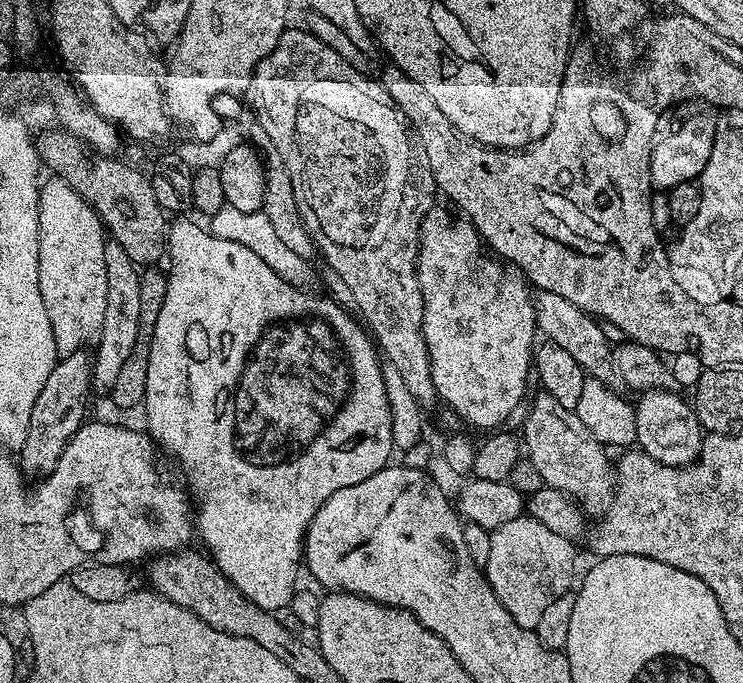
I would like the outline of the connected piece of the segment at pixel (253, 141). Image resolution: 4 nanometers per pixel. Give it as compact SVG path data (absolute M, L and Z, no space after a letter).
M222 94L212 99L212 105L216 113L220 115L221 121L232 124L237 124L242 131L245 132L247 139L253 148L263 153L264 166L264 206L262 211L266 218L270 220L274 226L275 233L278 234L280 241L287 245L288 249L294 250L295 254L304 257L311 257L311 252L314 252L314 245L312 243L312 236L306 230L306 226L302 222L302 218L296 209L294 202L294 188L290 182L290 174L286 174L286 166L282 162L282 158L276 151L273 150L270 138L266 134L266 130L262 130L262 126L256 121L256 113L252 111L247 103L243 104L243 99L240 96L230 96Z

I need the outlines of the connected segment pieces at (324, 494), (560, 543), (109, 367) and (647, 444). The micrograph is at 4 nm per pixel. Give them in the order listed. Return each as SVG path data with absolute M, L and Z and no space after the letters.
M178 218L173 220L176 221L174 221L173 224L171 221L171 227L169 227L166 232L166 261L168 260L168 268L166 267L166 275L168 278L166 298L162 302L162 310L158 310L158 322L154 322L154 326L150 330L152 340L150 339L150 343L148 344L148 369L146 370L146 390L144 391L143 398L143 404L146 406L146 414L148 415L146 431L158 445L159 451L163 453L163 455L165 452L166 455L173 456L173 458L180 463L180 468L184 471L185 478L189 480L189 484L186 484L186 488L194 497L195 531L198 533L199 539L200 536L204 539L205 546L203 545L203 547L210 553L211 559L216 561L216 565L220 567L221 574L224 575L247 600L254 602L254 606L276 614L279 613L279 608L287 609L289 605L291 605L292 595L298 591L296 579L300 576L300 568L302 572L304 535L308 533L308 527L314 518L314 514L318 514L318 510L324 505L326 498L330 498L330 494L338 494L338 490L346 490L346 486L354 486L354 482L366 482L366 478L370 478L370 474L378 474L378 470L389 467L391 460L388 459L392 456L392 450L394 451L394 443L392 439L390 404L387 402L386 383L383 382L382 360L378 355L378 348L374 343L373 337L365 331L361 321L357 319L355 315L352 317L346 309L339 308L334 301L327 300L324 296L315 296L312 290L296 288L294 285L291 285L290 282L284 281L270 266L266 266L266 263L262 262L257 254L239 245L238 242L230 242L223 238L206 234L205 229L200 229L196 224L181 224L181 222L178 221L181 219Z
M527 514L491 529L490 558L482 571L498 602L510 610L518 626L535 630L546 608L573 587L576 548L572 544L575 543L569 537L554 534L554 530Z
M114 242L105 243L104 261L106 262L106 318L102 318L102 330L95 341L92 362L91 391L96 394L111 393L114 381L126 366L126 358L136 351L142 340L140 319L142 318L142 288L140 286L141 269Z
M653 388L635 401L636 409L636 444L639 451L650 454L658 462L671 468L684 468L693 464L700 456L700 447L705 433L702 431L693 405L686 404L672 390Z

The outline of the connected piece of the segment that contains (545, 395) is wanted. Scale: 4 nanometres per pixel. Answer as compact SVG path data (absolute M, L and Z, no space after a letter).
M541 391L539 395L533 398L524 420L522 448L526 459L542 474L547 487L567 494L585 513L603 517L612 507L616 494L614 464L604 453L605 445L597 442L589 428L582 426L582 418L578 418L575 410L562 406L548 392Z

